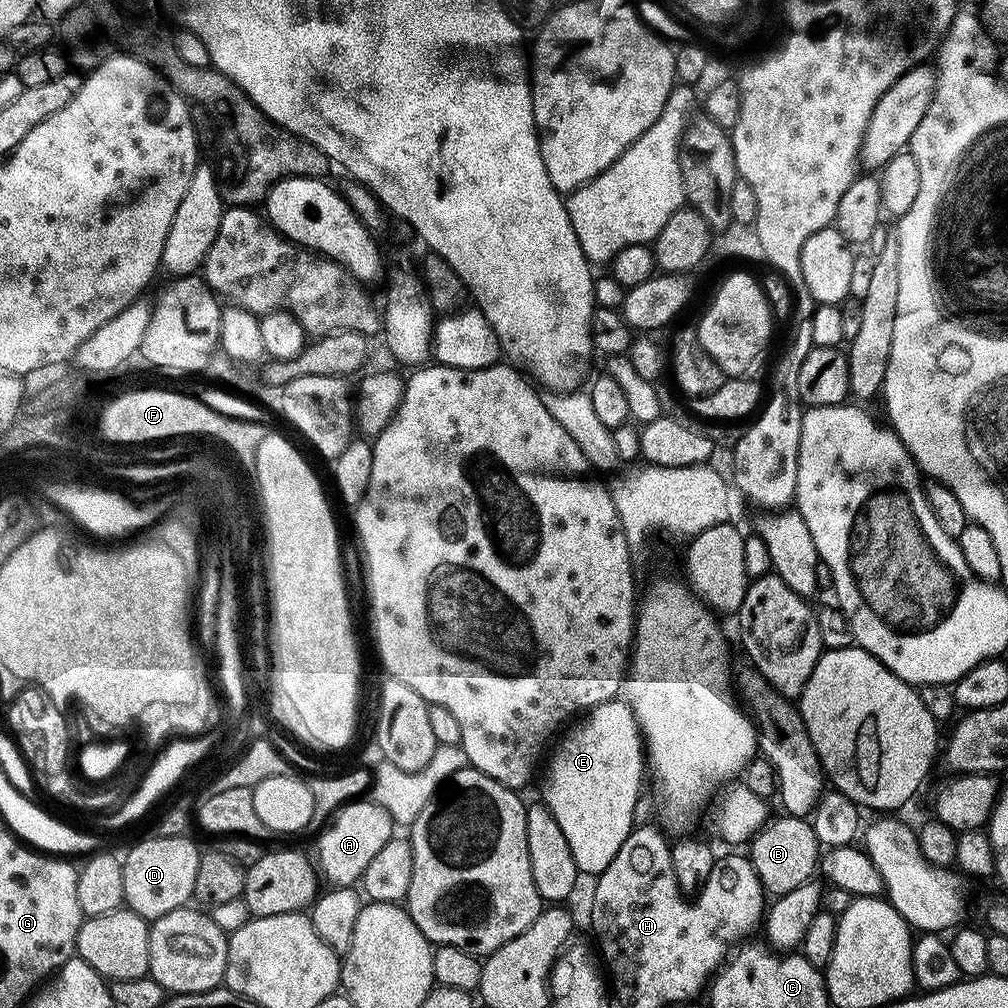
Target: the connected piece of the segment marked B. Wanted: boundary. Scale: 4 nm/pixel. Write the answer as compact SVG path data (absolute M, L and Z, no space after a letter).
M787 814L773 815L750 841L750 859L761 886L769 897L790 894L817 875L822 859L822 845L812 829L811 819Z

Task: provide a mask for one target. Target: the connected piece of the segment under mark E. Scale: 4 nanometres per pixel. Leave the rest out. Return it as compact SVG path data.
M617 698L602 702L580 719L567 729L568 733L565 731L559 737L561 740L556 753L547 757L542 802L550 814L554 814L558 826L562 826L566 842L570 842L577 873L584 875L585 872L590 878L596 878L614 861L614 856L634 829L632 819L636 816L636 803L640 800L640 783L646 780L646 753L640 727L627 700Z

